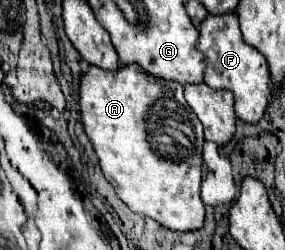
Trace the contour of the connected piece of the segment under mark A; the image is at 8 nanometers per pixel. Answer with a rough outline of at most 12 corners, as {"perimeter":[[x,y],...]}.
{"perimeter":[[90,66],[80,116],[132,212],[202,228],[204,130],[178,82]]}

